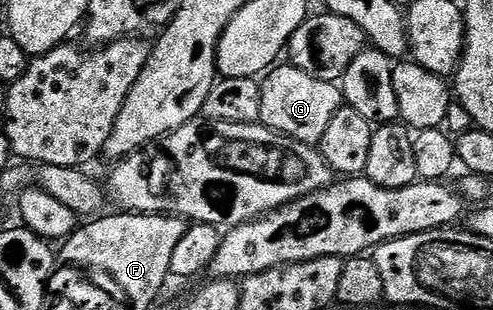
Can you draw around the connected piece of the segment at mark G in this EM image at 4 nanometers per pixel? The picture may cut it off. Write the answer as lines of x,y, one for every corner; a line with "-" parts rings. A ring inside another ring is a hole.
288,64
274,65
264,75
260,88
260,125
270,126
275,132
306,142
308,146
321,143
323,132
327,132
327,124
331,124
331,116
335,116
335,112
339,112
343,105
338,83
307,76
307,72

